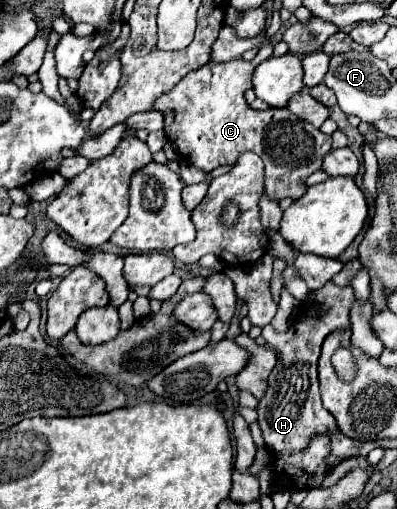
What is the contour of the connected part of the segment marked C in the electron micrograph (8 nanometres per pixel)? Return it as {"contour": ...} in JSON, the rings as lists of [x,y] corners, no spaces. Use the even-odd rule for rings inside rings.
{"contour":[[[275,43],[263,45],[251,61],[235,57],[227,63],[207,63],[191,71],[169,93],[161,95],[153,103],[153,109],[163,113],[167,139],[177,145],[191,165],[210,172],[219,165],[235,163],[245,151],[253,151],[265,163],[267,195],[275,199],[299,199],[307,189],[305,179],[321,169],[321,159],[331,149],[331,135],[321,133],[285,109],[249,109],[243,93],[252,89],[251,73],[261,61],[273,55],[273,47]]]}

